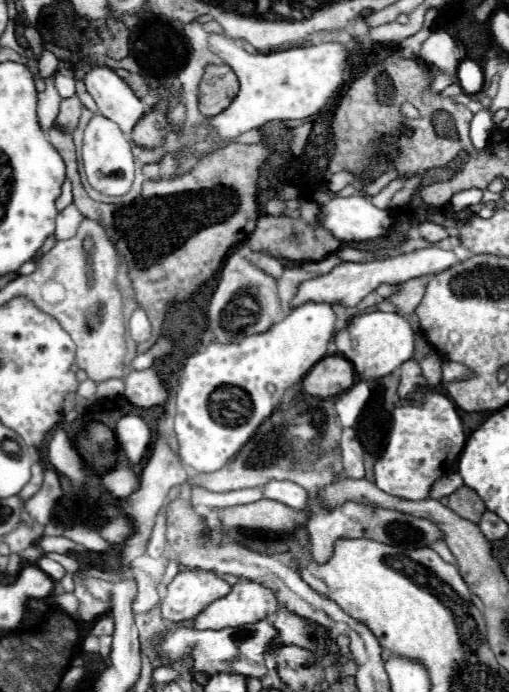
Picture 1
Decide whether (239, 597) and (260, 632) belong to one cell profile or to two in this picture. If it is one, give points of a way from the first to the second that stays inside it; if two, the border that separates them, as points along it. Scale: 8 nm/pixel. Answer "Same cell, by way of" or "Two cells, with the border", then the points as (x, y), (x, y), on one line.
Two cells, with the border (192, 627), (198, 630), (220, 631), (225, 630), (227, 627), (241, 628), (244, 626), (249, 626), (261, 622), (263, 619), (271, 618)

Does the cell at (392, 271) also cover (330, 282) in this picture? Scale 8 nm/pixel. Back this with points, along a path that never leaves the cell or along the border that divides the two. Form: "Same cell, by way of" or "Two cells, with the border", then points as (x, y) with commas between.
Same cell, by way of (361, 269)

